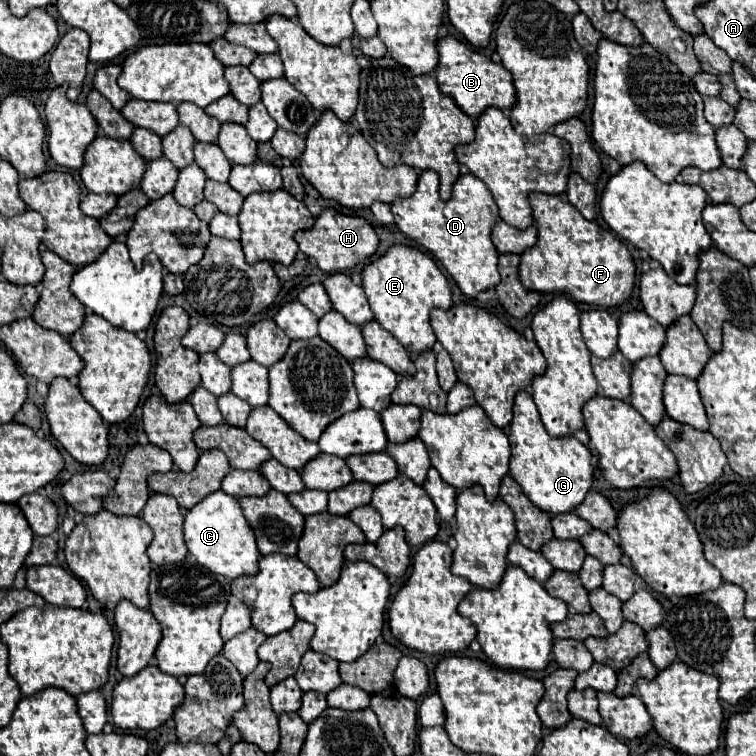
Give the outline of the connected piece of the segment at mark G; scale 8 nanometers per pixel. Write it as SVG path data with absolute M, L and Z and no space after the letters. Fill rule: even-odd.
M521 391L515 397L513 421L509 425L511 443L511 477L521 485L529 501L551 515L571 513L587 495L593 483L591 451L575 437L553 439L545 431L539 411L529 393Z

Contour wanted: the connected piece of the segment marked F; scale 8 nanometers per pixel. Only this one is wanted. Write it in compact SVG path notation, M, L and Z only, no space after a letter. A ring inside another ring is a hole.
M533 193L531 207L539 229L537 245L521 255L521 283L529 291L565 293L571 299L595 307L617 307L635 289L635 259L627 245L611 231L587 221L559 195Z

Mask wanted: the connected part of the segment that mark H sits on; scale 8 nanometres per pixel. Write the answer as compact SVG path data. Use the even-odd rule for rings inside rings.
M325 209L321 217L315 219L313 229L299 231L295 235L295 241L299 245L299 251L303 251L307 257L315 259L319 269L325 273L343 273L353 269L355 265L363 263L371 255L375 255L379 247L379 237L373 231L373 227L361 219L361 217L347 217L341 215L335 209Z

